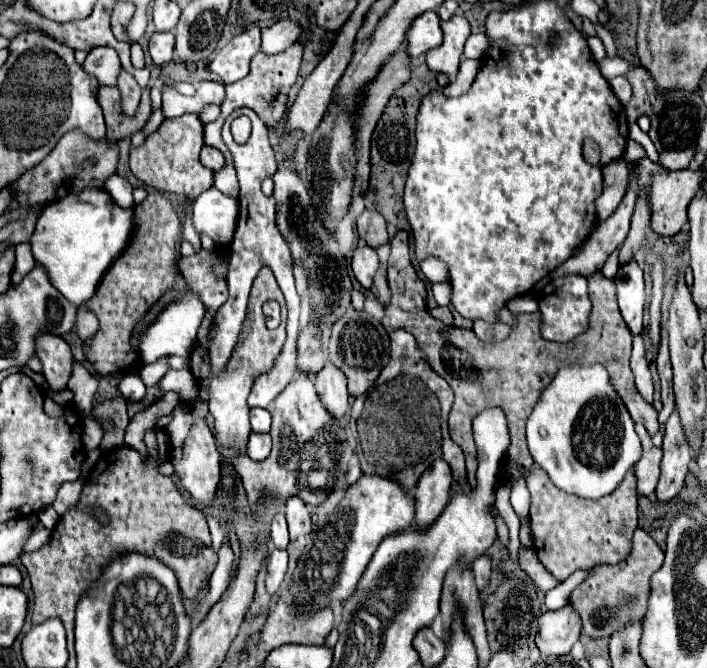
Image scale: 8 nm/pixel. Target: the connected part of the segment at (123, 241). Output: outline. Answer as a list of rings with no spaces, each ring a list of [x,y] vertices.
[[[84,189],[80,193],[70,193],[62,199],[52,201],[52,205],[48,205],[42,215],[36,221],[36,231],[30,239],[32,243],[32,253],[36,263],[44,265],[52,285],[74,305],[84,303],[88,297],[92,297],[92,293],[96,291],[100,279],[108,267],[130,247],[132,235],[136,229],[136,215],[134,209],[122,209],[120,205],[114,203],[114,199],[108,195],[108,191],[104,189]]]

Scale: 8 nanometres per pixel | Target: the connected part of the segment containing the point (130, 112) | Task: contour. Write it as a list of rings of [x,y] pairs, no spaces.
[[[120,69],[118,89],[122,95],[122,113],[128,117],[134,117],[138,111],[138,105],[140,105],[140,95],[142,95],[140,85],[136,83],[136,79],[128,71]]]

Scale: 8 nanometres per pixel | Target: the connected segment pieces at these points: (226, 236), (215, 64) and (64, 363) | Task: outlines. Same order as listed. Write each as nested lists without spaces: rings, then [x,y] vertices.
[[[214,187],[204,191],[199,197],[197,197],[193,204],[192,221],[193,226],[198,235],[210,235],[210,239],[218,245],[218,247],[226,247],[232,237],[234,237],[234,209],[238,213],[238,201],[234,201],[234,197],[230,195],[224,195],[224,193],[218,193]]]
[[[254,23],[236,35],[210,63],[210,69],[222,79],[222,83],[234,83],[248,75],[252,57],[260,51],[262,29]]]
[[[40,331],[36,337],[36,355],[42,363],[42,373],[54,391],[66,389],[72,373],[70,345],[48,331]]]

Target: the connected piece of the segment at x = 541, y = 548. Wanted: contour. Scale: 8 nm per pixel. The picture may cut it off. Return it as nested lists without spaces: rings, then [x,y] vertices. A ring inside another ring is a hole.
[[[540,467],[526,473],[526,485],[532,495],[532,541],[542,565],[560,581],[578,569],[598,563],[620,563],[630,555],[632,535],[638,527],[636,475],[630,469],[614,493],[592,501],[558,489]]]

